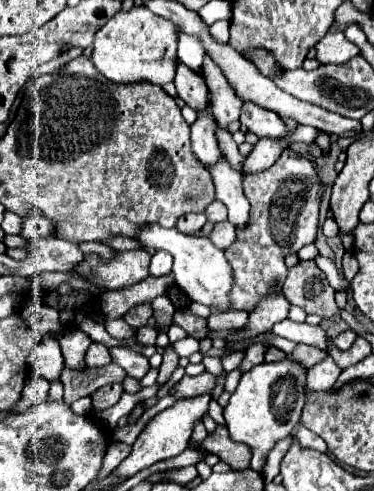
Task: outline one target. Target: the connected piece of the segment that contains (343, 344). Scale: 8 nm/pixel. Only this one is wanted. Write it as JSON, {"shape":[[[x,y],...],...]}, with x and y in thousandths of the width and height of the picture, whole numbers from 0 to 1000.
{"shape":[[[922,672],[922,676],[912,676],[906,684],[896,684],[896,688],[890,688],[890,701],[901,705],[906,713],[928,713],[928,709],[939,709],[939,701],[949,697],[949,688],[955,688],[955,680],[949,680],[949,676]]]}

